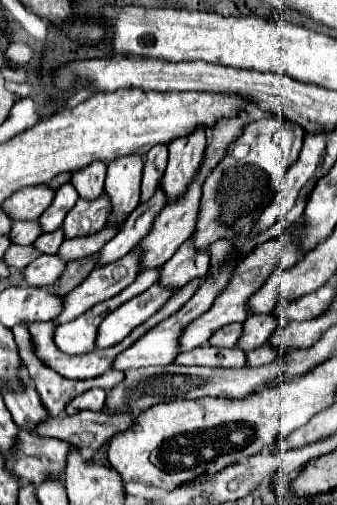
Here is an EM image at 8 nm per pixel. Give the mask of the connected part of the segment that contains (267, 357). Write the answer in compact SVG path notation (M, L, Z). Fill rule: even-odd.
M263 344L247 354L247 366L263 366L263 364L273 362L277 356L279 356L279 352L275 352L275 348L271 348L271 344Z

